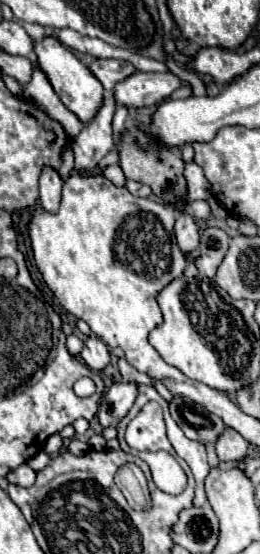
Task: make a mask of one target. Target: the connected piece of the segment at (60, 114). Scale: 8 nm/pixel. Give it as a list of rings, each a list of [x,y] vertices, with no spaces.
[[[31,57],[31,63],[33,63],[33,75],[31,75],[31,81],[23,87],[23,95],[27,95],[27,99],[33,101],[39,109],[49,113],[49,117],[59,121],[65,127],[65,131],[69,133],[69,137],[79,135],[79,131],[85,125],[61,103],[61,99],[57,97],[57,93],[53,91],[51,83],[49,83],[47,75],[43,71],[39,71],[35,57]]]

